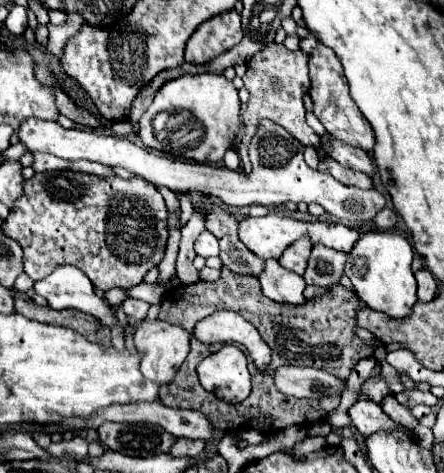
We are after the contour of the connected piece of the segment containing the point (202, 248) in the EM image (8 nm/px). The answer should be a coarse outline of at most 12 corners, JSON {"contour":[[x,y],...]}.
{"contour":[[208,230],[198,236],[194,250],[202,258],[220,254],[218,240]]}

